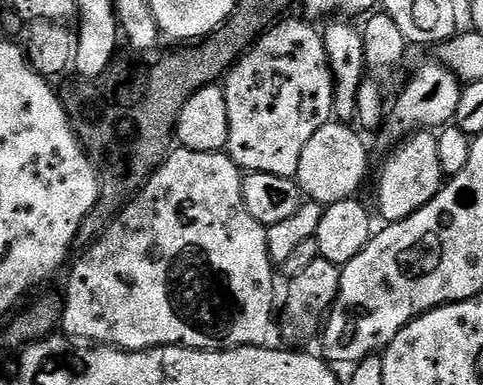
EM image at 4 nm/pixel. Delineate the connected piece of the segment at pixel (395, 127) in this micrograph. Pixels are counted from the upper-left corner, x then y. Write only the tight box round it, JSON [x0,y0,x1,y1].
[382,63,461,143]

